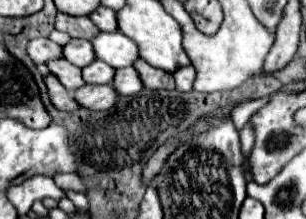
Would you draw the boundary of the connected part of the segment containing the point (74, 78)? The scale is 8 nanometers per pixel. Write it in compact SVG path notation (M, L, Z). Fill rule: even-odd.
M59 58L59 60L51 60L47 62L51 74L55 74L59 78L59 82L67 88L67 90L77 90L81 86L85 86L83 82L83 76L81 76L81 68L67 62L65 58Z

